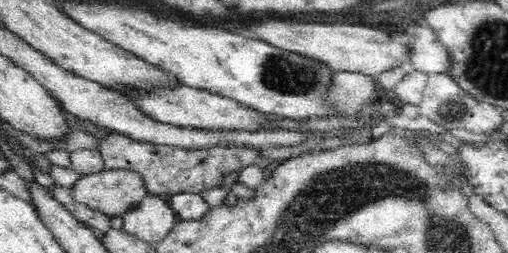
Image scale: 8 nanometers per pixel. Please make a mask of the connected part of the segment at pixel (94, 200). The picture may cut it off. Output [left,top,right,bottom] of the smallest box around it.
[71,170,149,217]

